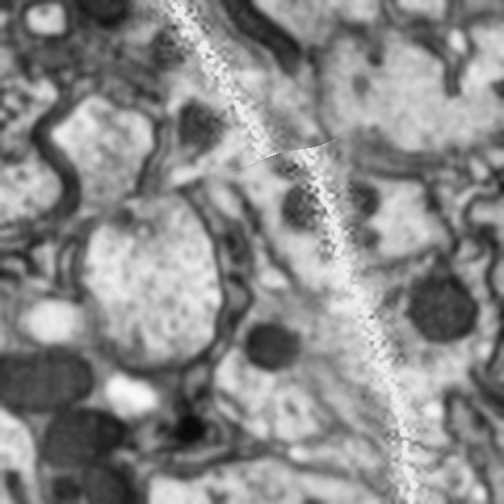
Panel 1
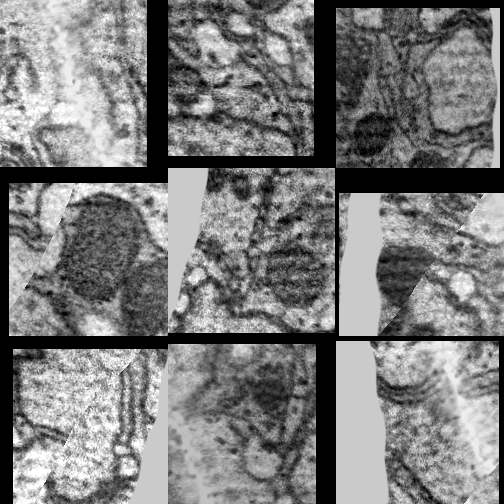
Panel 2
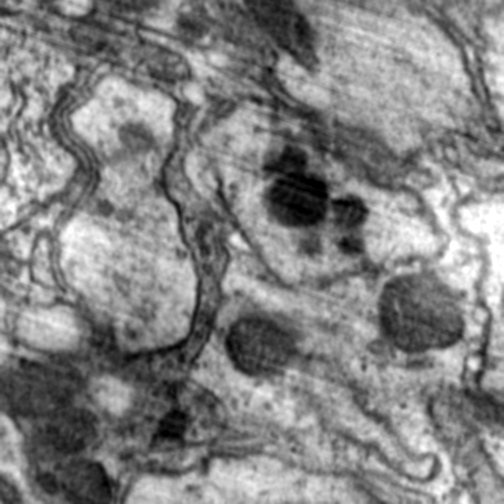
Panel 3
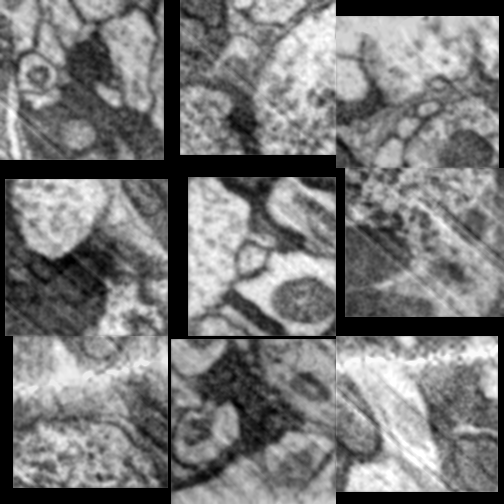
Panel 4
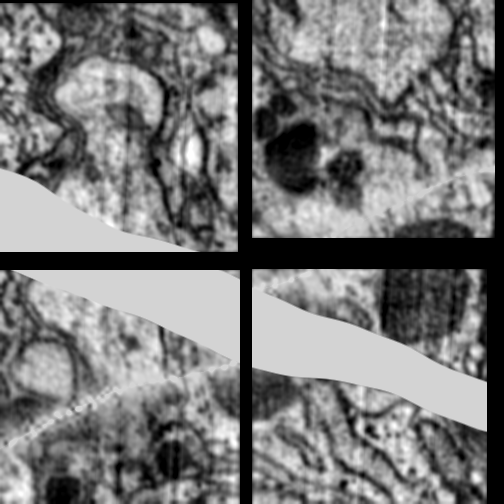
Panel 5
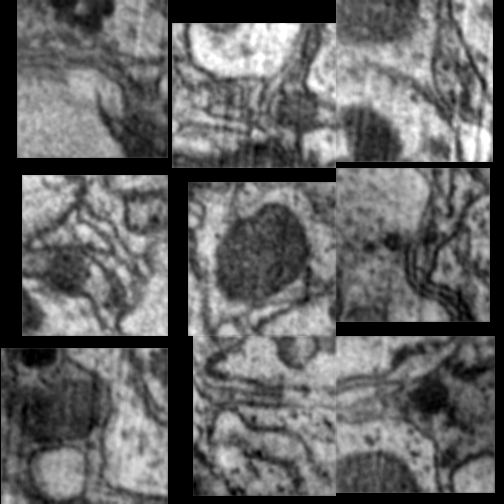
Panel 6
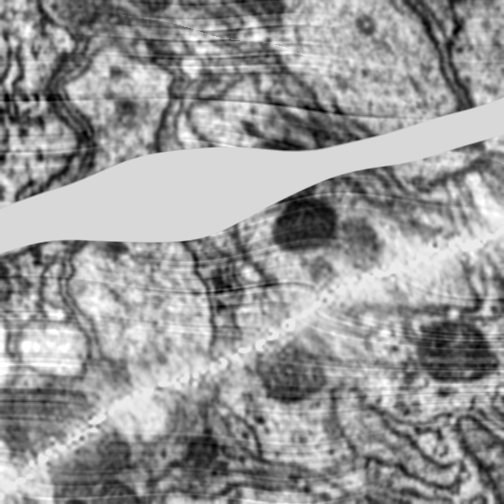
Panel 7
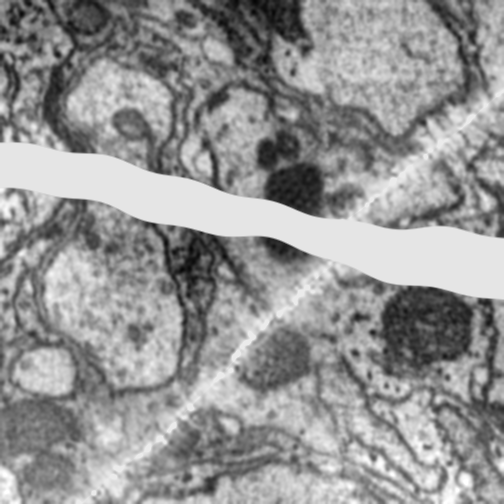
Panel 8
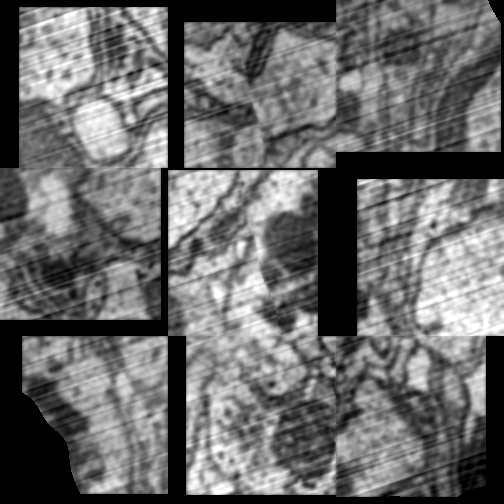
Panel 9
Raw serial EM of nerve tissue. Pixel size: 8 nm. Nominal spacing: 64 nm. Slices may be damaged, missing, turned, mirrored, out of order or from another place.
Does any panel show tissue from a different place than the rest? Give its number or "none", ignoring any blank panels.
4

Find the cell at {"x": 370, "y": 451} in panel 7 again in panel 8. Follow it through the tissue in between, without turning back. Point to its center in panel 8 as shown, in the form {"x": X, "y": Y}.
{"x": 339, "y": 387}

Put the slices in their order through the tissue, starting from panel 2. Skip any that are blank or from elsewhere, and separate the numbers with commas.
2, 1, 9, 7, 3, 8, 5, 6

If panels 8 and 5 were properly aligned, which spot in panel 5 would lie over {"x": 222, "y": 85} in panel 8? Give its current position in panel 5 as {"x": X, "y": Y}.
{"x": 211, "y": 76}

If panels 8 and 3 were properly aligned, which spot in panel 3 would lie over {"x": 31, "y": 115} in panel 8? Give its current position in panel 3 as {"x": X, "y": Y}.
{"x": 36, "y": 131}

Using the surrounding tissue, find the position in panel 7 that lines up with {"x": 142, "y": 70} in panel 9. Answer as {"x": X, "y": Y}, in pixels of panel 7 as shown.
{"x": 18, "y": 276}

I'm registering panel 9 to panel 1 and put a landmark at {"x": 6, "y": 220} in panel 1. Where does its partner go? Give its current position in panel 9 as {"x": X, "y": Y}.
{"x": 190, "y": 73}

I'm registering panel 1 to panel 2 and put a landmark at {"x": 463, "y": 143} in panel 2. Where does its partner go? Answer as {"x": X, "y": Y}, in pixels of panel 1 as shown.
{"x": 163, "y": 159}

